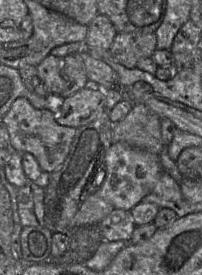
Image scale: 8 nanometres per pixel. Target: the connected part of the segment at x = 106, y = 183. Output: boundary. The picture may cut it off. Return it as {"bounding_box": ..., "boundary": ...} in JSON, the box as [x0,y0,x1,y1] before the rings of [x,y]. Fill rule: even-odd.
{"bounding_box":[95,142,164,211],"boundary":[[[113,142],[106,151],[105,171],[105,179],[95,191],[95,195],[110,203],[114,209],[127,211],[142,202],[164,172],[159,156],[122,142]]]}

